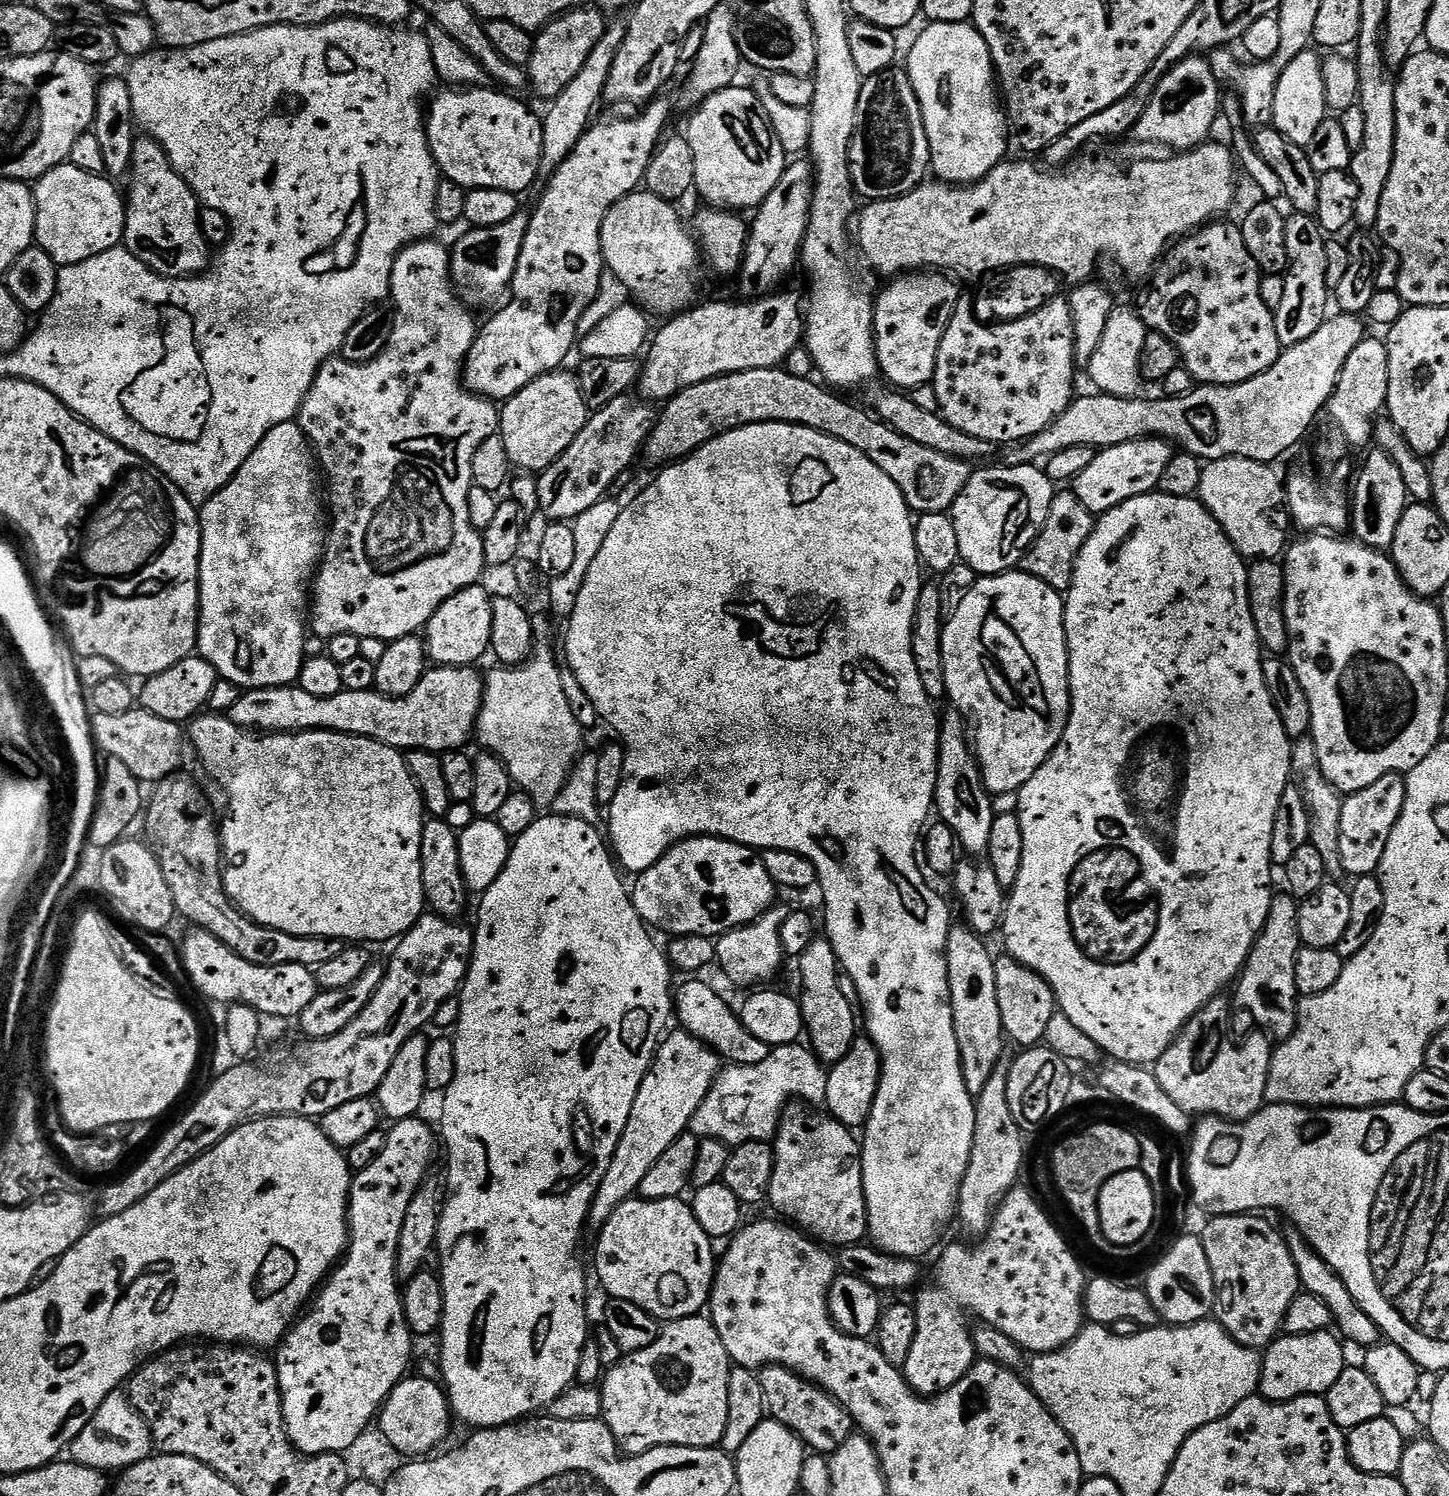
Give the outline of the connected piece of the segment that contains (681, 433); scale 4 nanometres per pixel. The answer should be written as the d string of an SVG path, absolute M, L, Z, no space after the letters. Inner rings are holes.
M783 367L746 370L710 378L706 382L698 382L698 386L690 386L682 390L663 405L664 412L662 408L657 415L656 425L648 435L646 456L652 460L679 462L685 456L691 456L703 444L711 442L715 436L721 436L724 432L735 428L751 424L797 424L803 428L818 430L830 438L838 438L846 442L846 446L854 446L854 450L866 454L866 458L870 458L870 462L874 462L874 466L878 466L878 470L885 472L890 482L894 482L894 486L902 490L908 507L913 513L948 512L952 503L958 498L958 494L962 494L968 479L972 477L973 465L966 460L950 458L950 454L938 454L938 450L929 450L927 446L918 446L918 442L910 442L910 438L902 438L902 434L898 434L890 425L876 419L871 411L863 407L860 409L858 405L851 404L840 396L843 395L829 390L815 379L794 378L794 374L785 372Z

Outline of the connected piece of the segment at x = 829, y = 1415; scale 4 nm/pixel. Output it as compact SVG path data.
M768 1364L765 1368L759 1369L760 1381L762 1382L762 1394L764 1395L764 1406L767 1415L771 1419L777 1420L782 1426L786 1426L792 1431L800 1441L803 1442L813 1453L831 1454L846 1442L848 1436L853 1435L854 1421L845 1408L839 1404L827 1390L821 1388L819 1384L813 1384L804 1376L784 1368L781 1364Z

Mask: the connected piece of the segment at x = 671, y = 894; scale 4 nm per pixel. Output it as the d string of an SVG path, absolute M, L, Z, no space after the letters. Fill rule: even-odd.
M694 836L682 840L678 844L673 844L672 847L664 853L663 858L661 858L658 863L650 866L650 870L639 873L639 875L635 877L635 880L636 885L631 885L630 888L634 910L638 910L638 914L644 919L644 923L648 925L649 929L657 930L656 928L661 928L662 931L669 932L669 937L672 938L681 936L706 936L715 938L724 932L729 932L735 928L742 927L744 924L754 922L767 908L771 908L777 903L776 895L778 895L778 889L776 883L770 878L770 873L766 870L763 855L761 855L757 849L747 848L745 844L739 844L733 840L722 840L719 836Z

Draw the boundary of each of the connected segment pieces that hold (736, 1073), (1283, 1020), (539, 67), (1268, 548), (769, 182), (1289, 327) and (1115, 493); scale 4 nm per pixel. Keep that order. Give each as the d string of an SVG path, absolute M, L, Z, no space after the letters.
M800 1042L775 1045L769 1057L758 1065L732 1064L721 1071L702 1106L698 1106L694 1114L690 1125L691 1135L720 1140L729 1146L745 1144L751 1140L771 1141L782 1119L788 1096L823 1101L825 1079L825 1065L811 1047Z
M1291 894L1273 895L1270 914L1266 918L1260 936L1248 955L1248 961L1240 970L1235 981L1236 1004L1248 1012L1259 1031L1267 1034L1273 1041L1283 1042L1294 1034L1296 1017L1300 1014L1298 1001L1301 999L1298 982L1294 978L1294 966L1301 950L1298 934L1298 914L1300 905Z
M591 6L574 8L562 16L545 24L534 36L534 54L526 66L533 88L540 96L545 96L545 101L551 102L560 96L570 82L578 75L578 70L586 66L586 58L594 51L594 46L602 42L602 34L606 27L606 16L601 9Z
M1227 456L1204 464L1198 499L1245 561L1280 560L1289 543L1286 484L1272 464Z
M723 88L695 109L686 135L694 150L695 191L705 205L721 210L755 210L778 186L786 167L786 153L764 113L759 95L748 88Z
M1292 212L1286 219L1286 254L1288 271L1283 273L1282 302L1274 310L1276 333L1281 349L1306 342L1318 326L1330 315L1330 289L1326 282L1326 233L1316 221L1315 215Z
M1159 438L1131 440L1118 446L1099 449L1094 462L1090 462L1090 466L1086 466L1086 470L1082 470L1082 474L1078 474L1071 481L1070 490L1078 498L1078 502L1082 502L1082 506L1086 506L1086 510L1093 514L1109 512L1114 510L1114 506L1130 498L1157 491L1162 474L1166 471L1166 466L1170 466L1173 454L1173 445Z

